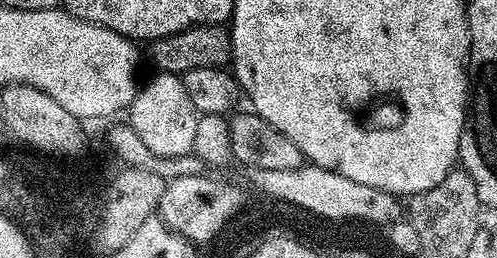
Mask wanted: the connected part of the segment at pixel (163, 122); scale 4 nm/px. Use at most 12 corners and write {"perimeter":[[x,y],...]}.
{"perimeter":[[155,73],[129,124],[154,154],[192,152],[198,113],[184,81]]}

